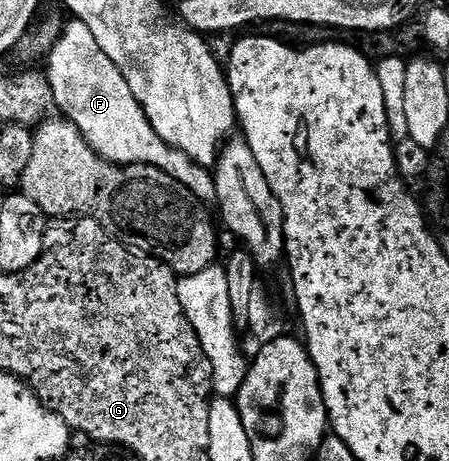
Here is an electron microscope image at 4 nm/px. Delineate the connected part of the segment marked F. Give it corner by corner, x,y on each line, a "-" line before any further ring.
85,21
71,22
48,53
47,75
58,103
65,110
64,115
85,135
85,141
102,156
122,165
149,164
152,168
162,168
183,182
200,200
216,201
217,182
210,169
194,164
186,152
173,148
154,130
127,78
99,46
95,34

